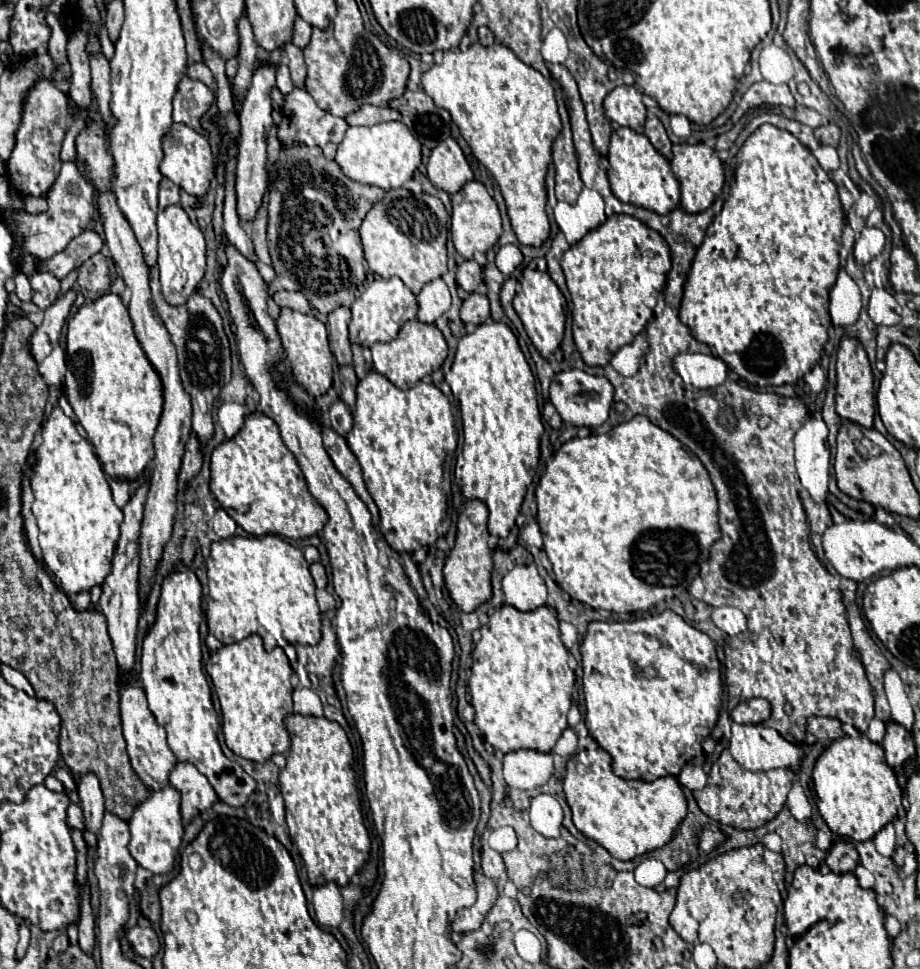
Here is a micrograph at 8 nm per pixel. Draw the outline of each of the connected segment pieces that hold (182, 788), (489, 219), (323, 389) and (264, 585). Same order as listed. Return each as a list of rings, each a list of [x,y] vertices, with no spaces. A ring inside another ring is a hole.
[[[176,764],[176,768],[170,774],[170,786],[176,788],[182,796],[182,820],[184,824],[192,822],[200,812],[206,812],[212,808],[212,804],[218,800],[214,788],[208,784],[208,778],[192,764]]]
[[[472,180],[458,194],[452,196],[450,232],[452,232],[454,248],[464,260],[472,260],[476,250],[486,254],[498,242],[498,238],[502,234],[502,220],[500,220],[500,212],[498,212],[498,206],[496,206],[494,198],[488,194],[484,184]]]
[[[282,308],[280,318],[276,320],[276,328],[282,340],[286,360],[290,362],[294,380],[314,398],[326,394],[328,388],[332,386],[332,352],[328,346],[326,326],[314,316],[308,316],[308,314],[290,310],[290,308]]]
[[[274,534],[258,538],[232,536],[212,542],[212,552],[206,560],[210,634],[224,644],[258,634],[266,651],[289,644],[316,646],[322,638],[322,624],[314,596],[316,586],[308,568],[310,564],[302,552]]]

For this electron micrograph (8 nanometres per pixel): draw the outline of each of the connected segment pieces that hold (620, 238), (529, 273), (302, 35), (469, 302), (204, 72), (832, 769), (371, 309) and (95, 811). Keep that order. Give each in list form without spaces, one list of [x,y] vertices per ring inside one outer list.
[[[614,214],[570,246],[560,266],[574,306],[572,332],[576,348],[588,366],[606,366],[610,356],[630,344],[652,320],[654,306],[668,280],[670,248],[658,232],[652,232],[640,220]]]
[[[526,268],[522,272],[522,282],[520,282],[520,292],[514,298],[514,310],[520,316],[524,330],[530,338],[530,342],[534,344],[534,348],[540,352],[542,358],[548,360],[550,354],[554,354],[558,350],[558,346],[562,344],[564,338],[564,326],[566,326],[566,300],[562,296],[562,292],[558,290],[558,286],[552,282],[552,278],[548,276],[548,272],[540,272],[536,268]]]
[[[298,18],[296,26],[294,26],[294,38],[292,38],[292,42],[300,50],[304,50],[308,46],[308,42],[310,42],[310,34],[312,34],[312,26],[308,22],[304,22],[302,18]]]
[[[474,292],[470,294],[460,308],[460,318],[464,324],[484,324],[490,318],[490,302],[486,296]]]
[[[198,62],[187,66],[186,74],[188,77],[204,82],[212,92],[216,92],[217,82],[211,70],[203,63]]]
[[[842,736],[834,740],[818,758],[812,780],[816,806],[828,828],[838,836],[856,842],[874,838],[896,818],[902,802],[902,790],[896,782],[894,770],[888,768],[884,760],[882,746],[870,742],[866,736]]]
[[[378,278],[374,280],[352,304],[352,322],[350,322],[350,342],[360,344],[362,348],[372,346],[374,342],[390,342],[396,338],[404,322],[414,320],[418,312],[416,296],[406,288],[400,278]]]
[[[88,772],[80,776],[78,794],[80,794],[80,808],[84,812],[84,822],[86,822],[84,840],[88,846],[92,846],[96,844],[96,836],[100,832],[100,820],[104,816],[104,796],[96,774]]]

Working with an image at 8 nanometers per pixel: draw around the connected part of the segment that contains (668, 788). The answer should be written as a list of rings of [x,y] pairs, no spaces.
[[[602,748],[576,752],[568,760],[564,794],[572,810],[574,826],[620,860],[632,860],[666,846],[688,812],[678,778],[666,776],[654,782],[624,780],[612,772],[612,758]]]

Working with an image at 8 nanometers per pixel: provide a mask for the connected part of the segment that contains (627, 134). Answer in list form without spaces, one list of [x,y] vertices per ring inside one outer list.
[[[616,128],[610,140],[608,162],[610,188],[620,202],[634,204],[656,214],[668,214],[680,206],[680,184],[670,170],[670,162],[652,148],[644,134],[636,134],[630,128]]]

